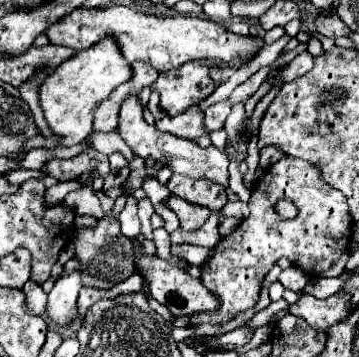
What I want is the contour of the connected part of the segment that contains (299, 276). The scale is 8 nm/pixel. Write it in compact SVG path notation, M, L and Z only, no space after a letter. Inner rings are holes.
M292 265L292 267L288 267L286 271L280 273L278 281L280 281L286 289L292 289L292 291L300 293L300 291L304 289L304 285L308 283L308 275L306 275L304 271L300 271L300 267Z

